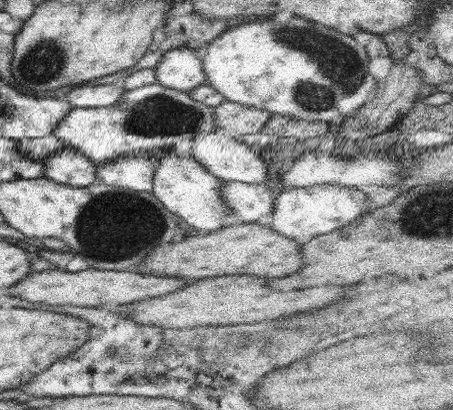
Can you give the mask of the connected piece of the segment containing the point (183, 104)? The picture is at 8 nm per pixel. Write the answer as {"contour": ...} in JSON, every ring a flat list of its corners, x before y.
{"contour":[[158,83,149,85,126,91,126,94,112,106,73,108,54,127,51,134,57,136,65,144,65,148,79,150,88,160,100,165,105,161,126,156,126,152,130,154,130,152,140,152,142,148,152,150,158,146,160,148,169,147,180,140,192,140,194,135,210,134,219,130,215,121,214,107,194,101,188,92,168,89]]}

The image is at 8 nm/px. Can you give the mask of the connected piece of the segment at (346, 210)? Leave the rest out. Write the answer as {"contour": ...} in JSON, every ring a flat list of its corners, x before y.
{"contour":[[318,184,285,189,278,192,272,212,268,216,259,218,256,223,303,244,312,240,313,237,328,234,356,220,365,213,364,208,370,203,371,199,368,195,362,193,357,187]]}

